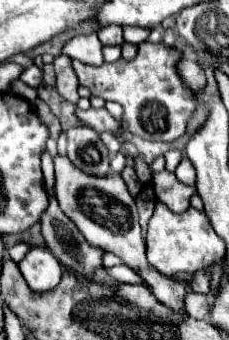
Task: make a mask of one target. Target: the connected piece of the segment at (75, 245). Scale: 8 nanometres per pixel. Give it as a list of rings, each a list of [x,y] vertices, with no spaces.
[[[50,198],[50,206],[40,224],[48,250],[52,250],[66,270],[90,278],[94,270],[102,268],[102,250],[86,242],[78,228],[74,228],[74,222],[60,210],[56,198]]]

